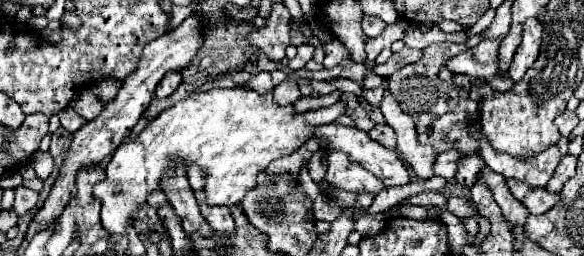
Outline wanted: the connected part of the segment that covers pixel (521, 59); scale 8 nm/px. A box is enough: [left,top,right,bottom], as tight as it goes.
[509,19,543,83]

